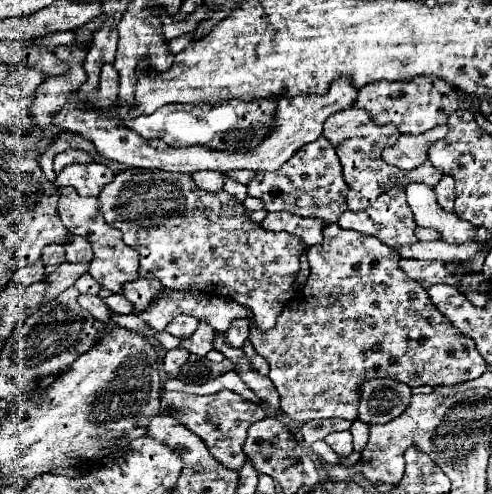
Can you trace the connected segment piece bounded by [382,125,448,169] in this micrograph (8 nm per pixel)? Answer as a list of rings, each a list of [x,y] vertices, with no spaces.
[[[438,125],[422,135],[400,135],[396,145],[384,149],[382,159],[400,169],[414,169],[428,159],[430,145],[434,145],[434,141],[444,139],[446,133],[448,133],[448,127]]]

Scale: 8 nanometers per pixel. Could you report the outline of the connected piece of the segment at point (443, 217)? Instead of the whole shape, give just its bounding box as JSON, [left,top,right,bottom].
[406,183,474,243]

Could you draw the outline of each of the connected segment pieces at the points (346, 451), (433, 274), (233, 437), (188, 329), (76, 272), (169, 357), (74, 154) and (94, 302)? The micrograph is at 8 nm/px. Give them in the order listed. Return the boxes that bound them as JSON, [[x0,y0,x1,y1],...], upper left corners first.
[[324,431,352,455],[398,259,458,289],[160,391,276,471],[166,315,198,337],[44,263,88,301],[164,347,190,377],[54,149,92,173],[78,295,110,321]]

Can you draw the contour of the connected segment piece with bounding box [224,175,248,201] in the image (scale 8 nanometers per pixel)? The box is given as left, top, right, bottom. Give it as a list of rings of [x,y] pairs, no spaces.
[[[224,175],[224,191],[228,193],[230,191],[230,195],[234,197],[234,199],[238,199],[238,201],[244,201],[246,197],[248,197],[248,193],[246,193],[246,185],[240,185],[238,181],[234,181],[234,179],[230,179],[230,177],[226,177]]]

